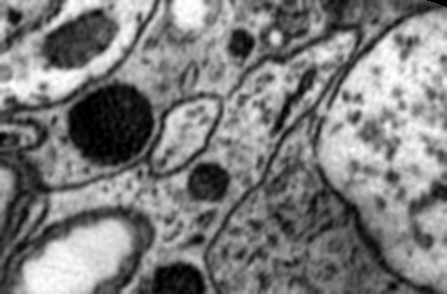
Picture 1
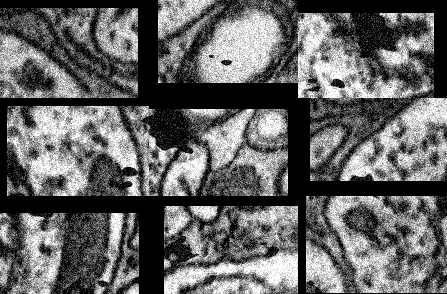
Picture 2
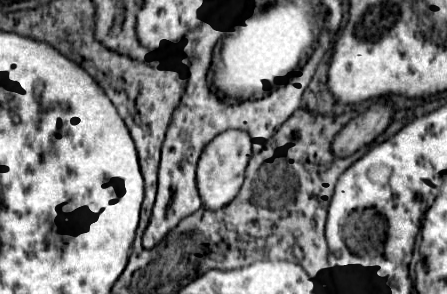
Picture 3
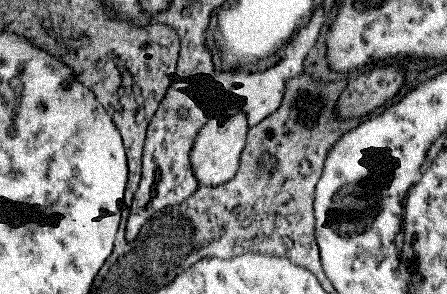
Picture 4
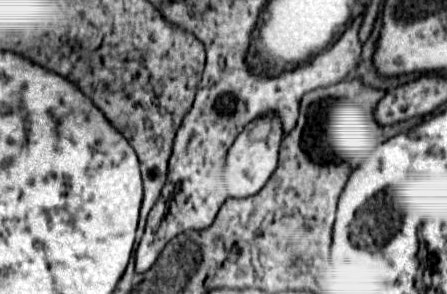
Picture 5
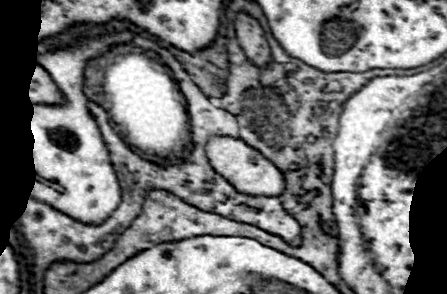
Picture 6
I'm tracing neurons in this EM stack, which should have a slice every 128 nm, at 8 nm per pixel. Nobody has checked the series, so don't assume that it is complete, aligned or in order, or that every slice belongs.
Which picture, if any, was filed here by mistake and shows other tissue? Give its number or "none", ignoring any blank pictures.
none

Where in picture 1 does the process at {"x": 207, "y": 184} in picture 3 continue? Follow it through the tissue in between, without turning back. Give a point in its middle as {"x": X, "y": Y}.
{"x": 186, "y": 129}

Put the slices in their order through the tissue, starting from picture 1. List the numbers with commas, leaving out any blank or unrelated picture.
1, 5, 4, 3, 6, 2

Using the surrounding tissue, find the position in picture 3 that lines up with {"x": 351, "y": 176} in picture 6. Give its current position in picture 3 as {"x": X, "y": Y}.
{"x": 224, "y": 278}

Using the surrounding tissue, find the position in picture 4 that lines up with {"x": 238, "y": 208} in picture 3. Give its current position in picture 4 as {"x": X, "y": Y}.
{"x": 222, "y": 190}

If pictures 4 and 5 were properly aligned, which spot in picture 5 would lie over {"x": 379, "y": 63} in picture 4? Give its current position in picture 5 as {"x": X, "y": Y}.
{"x": 398, "y": 85}

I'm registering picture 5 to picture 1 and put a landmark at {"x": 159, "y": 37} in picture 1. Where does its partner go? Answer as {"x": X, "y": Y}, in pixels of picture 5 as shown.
{"x": 319, "y": 231}

